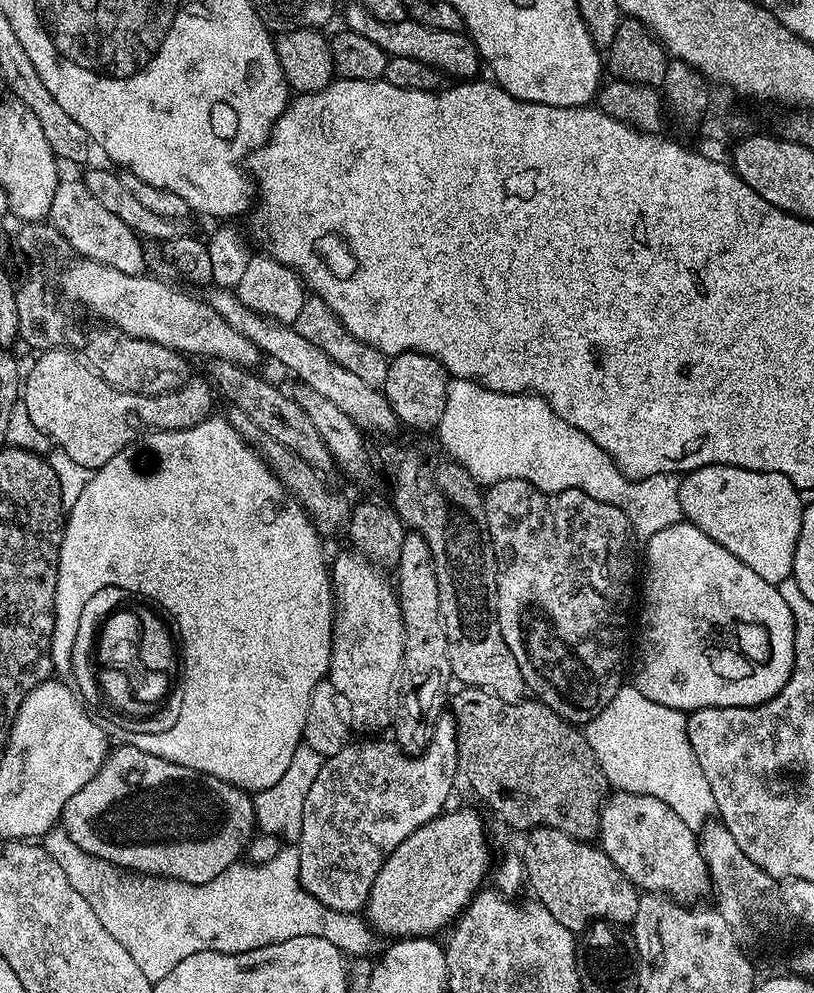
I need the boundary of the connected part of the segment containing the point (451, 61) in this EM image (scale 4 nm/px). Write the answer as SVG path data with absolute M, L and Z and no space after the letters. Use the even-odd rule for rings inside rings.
M352 2L344 8L344 20L347 31L357 32L370 42L382 46L388 56L398 58L414 58L418 62L426 62L426 66L435 68L441 73L456 76L452 78L472 78L482 68L482 57L476 48L472 37L463 31L451 32L450 30L434 30L430 26L422 26L418 22L406 19L402 22L382 22L369 14L359 2Z

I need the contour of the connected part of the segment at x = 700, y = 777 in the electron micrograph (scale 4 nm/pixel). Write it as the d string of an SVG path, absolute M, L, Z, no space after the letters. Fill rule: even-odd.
M621 686L606 710L583 725L582 731L590 750L594 750L594 758L598 758L598 766L602 766L605 781L613 789L658 798L686 826L699 830L716 816L716 803L710 782L706 782L706 774L702 774L690 746L687 725L685 713L662 706L662 702L650 702L635 686Z

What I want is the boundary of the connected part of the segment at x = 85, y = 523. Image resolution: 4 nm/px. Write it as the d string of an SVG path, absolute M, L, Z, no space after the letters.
M209 414L209 415L208 415L208 416L207 416L207 417L205 417L205 419L204 419L204 420L202 420L202 421L200 421L200 422L198 422L198 423L197 423L197 424L195 424L195 425L193 425L193 426L192 426L192 427L180 427L180 428L166 428L166 429L163 429L163 430L152 430L152 431L149 431L149 432L148 432L148 433L147 433L147 434L144 434L144 435L141 435L141 437L140 437L140 439L138 439L138 440L135 440L135 441L134 441L134 443L133 443L133 444L131 444L131 445L130 445L130 446L126 446L126 447L125 447L125 448L123 448L123 450L121 450L121 452L119 452L119 453L118 453L118 454L114 454L114 458L110 458L110 462L106 462L106 463L105 463L105 464L103 464L103 465L102 465L102 466L101 466L101 467L100 467L100 468L97 468L97 469L95 469L95 471L93 471L93 472L92 472L92 473L91 473L91 475L89 475L89 477L88 477L88 479L87 479L87 481L86 481L86 483L85 483L85 486L84 486L84 489L83 489L83 490L82 490L82 492L81 492L81 494L80 494L80 495L79 495L79 496L78 496L78 502L74 502L74 503L73 503L73 504L71 504L71 505L70 505L70 507L69 507L69 508L68 508L68 509L67 509L67 512L66 512L66 523L65 523L65 524L64 524L64 525L63 525L63 528L62 528L62 531L63 531L63 534L64 534L64 541L62 541L62 542L61 542L61 543L60 543L60 565L59 565L59 566L58 566L58 586L57 586L57 587L56 587L56 617L55 617L55 618L54 618L54 630L53 630L53 631L52 631L52 652L64 652L64 644L74 644L74 642L75 642L75 638L76 638L76 635L75 635L75 634L74 634L74 633L72 633L72 620L81 620L81 619L83 619L83 618L84 618L84 617L85 617L85 615L86 615L86 607L87 607L87 605L88 605L88 603L89 603L89 601L91 601L91 600L92 600L92 599L93 599L93 596L94 596L94 594L92 594L92 592L100 592L100 591L102 591L102 590L103 590L103 588L104 588L104 587L106 587L106 586L107 586L107 584L117 584L117 586L116 586L116 588L117 588L117 589L120 589L120 590L140 590L140 589L136 589L136 588L152 588L152 596L153 596L153 597L152 597L152 596L151 596L151 599L152 599L152 600L153 600L153 601L155 601L155 603L156 603L156 604L157 604L157 605L159 605L159 607L160 607L160 608L161 608L161 609L163 609L163 611L164 611L164 608L165 608L165 610L166 610L166 611L168 611L168 612L169 612L169 614L170 614L170 615L172 615L172 620L173 620L173 622L174 622L174 623L176 623L176 628L177 628L177 629L176 629L176 628L175 628L175 631L176 631L176 632L177 632L177 635L178 635L178 647L179 647L179 649L180 649L180 651L181 651L181 653L182 653L182 665L183 665L183 664L184 664L184 672L183 672L183 668L182 668L182 675L181 675L181 676L180 676L180 677L179 677L179 680L178 680L178 687L179 687L179 689L180 689L180 697L181 697L181 698L182 698L182 710L181 710L181 711L180 711L180 713L179 713L179 714L178 714L178 718L177 718L177 719L176 719L176 721L175 721L175 722L174 722L174 726L170 726L170 730L162 730L162 731L161 731L161 732L159 732L159 733L158 733L158 734L138 734L138 733L137 733L137 732L128 732L128 731L126 731L126 730L125 730L125 729L124 729L124 728L116 728L116 729L115 729L115 732L114 732L114 734L116 734L116 736L117 736L117 737L116 737L116 738L115 738L115 739L116 739L116 740L117 740L117 741L119 741L119 743L122 743L122 744L135 744L135 745L136 745L136 746L138 746L138 750L146 750L146 754L154 754L154 755L155 755L155 756L157 756L157 757L158 757L158 758L166 758L166 759L167 759L167 760L169 760L169 761L170 761L170 762L174 762L174 763L175 763L175 764L177 764L177 765L178 765L178 766L186 766L186 767L187 767L187 768L189 768L189 769L190 769L190 770L194 770L194 771L195 771L195 772L201 772L201 773L202 773L202 774L206 774L206 775L207 775L207 776L213 776L213 777L214 777L214 778L218 778L218 779L219 779L219 780L221 780L221 781L222 781L222 782L226 782L226 783L227 783L227 784L233 784L233 785L234 785L234 786L235 786L235 788L242 788L242 789L245 789L245 790L247 790L247 791L248 791L248 792L249 792L249 793L252 793L252 794L255 794L255 793L258 793L258 792L260 792L260 791L262 791L262 790L263 790L263 789L264 789L264 788L268 788L268 787L270 787L270 786L273 786L273 785L274 785L274 782L277 782L277 781L278 781L278 778L280 778L280 777L282 777L282 774L283 774L283 773L285 773L285 771L286 771L286 766L288 766L288 765L289 765L289 763L290 763L290 758L292 758L292 757L293 757L293 755L294 755L294 750L295 750L295 748L296 748L296 747L298 747L298 746L299 746L299 745L300 745L300 744L301 744L301 743L302 743L302 741L303 741L303 739L304 739L304 727L305 727L305 726L306 726L306 714L307 714L307 713L308 713L308 711L309 711L309 710L310 710L310 698L311 698L311 697L312 697L312 691L313 691L313 690L314 690L314 686L318 686L318 682L319 682L319 681L320 681L320 680L323 680L323 679L325 679L325 677L327 677L327 674L328 674L328 667L329 667L329 666L330 666L330 662L331 662L331 661L332 661L332 633L333 633L333 631L334 631L334 589L333 589L333 587L332 587L332 578L331 578L331 575L330 575L330 564L329 564L329 561L328 561L328 560L327 560L327 559L326 559L326 560L325 560L325 561L324 561L324 548L323 548L323 546L322 546L322 545L320 545L320 543L322 543L322 537L321 537L321 535L320 535L320 533L319 533L319 532L317 532L317 530L316 530L316 525L315 525L315 524L313 524L313 523L312 523L312 520L311 520L311 519L310 519L310 518L309 518L309 516L308 516L308 514L307 514L307 512L305 512L305 510L304 510L304 507L302 507L302 505L300 505L300 504L299 504L299 503L298 503L298 502L297 502L297 501L296 501L296 500L294 500L294 499L292 499L292 497L291 497L291 496L289 496L289 494L288 494L288 492L287 492L287 490L285 490L285 488L284 488L284 483L283 483L283 482L281 482L281 481L280 481L280 479L278 479L278 478L277 478L277 477L276 477L276 476L275 476L275 474L273 474L273 473L272 473L272 472L271 472L271 470L270 470L270 469L269 469L269 468L268 468L268 463L266 463L266 462L265 462L265 461L264 461L264 460L263 460L263 458L262 458L262 457L260 457L260 453L259 453L259 452L257 452L257 451L256 451L256 449L255 449L255 448L253 448L253 447L252 447L252 445L251 445L251 444L249 444L249 443L248 443L248 441L247 441L247 440L245 440L245 439L244 439L244 437L243 437L243 435L242 435L242 432L241 432L241 429L239 429L239 428L235 428L235 427L234 427L234 425L232 425L232 423L230 423L230 422L229 422L229 421L228 421L228 419L227 419L227 418L225 418L225 417L224 417L224 416L223 416L223 415L220 415L220 416L216 416L216 415L217 415L217 414Z

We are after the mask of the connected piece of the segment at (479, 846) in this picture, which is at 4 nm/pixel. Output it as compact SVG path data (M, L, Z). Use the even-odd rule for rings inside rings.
M460 808L457 812L445 810L430 822L418 826L418 830L386 858L382 870L378 870L378 878L374 878L374 886L370 886L366 919L384 938L431 937L439 928L447 929L467 908L473 896L481 891L483 884L480 883L487 872L488 840L484 837L483 818L472 808Z

